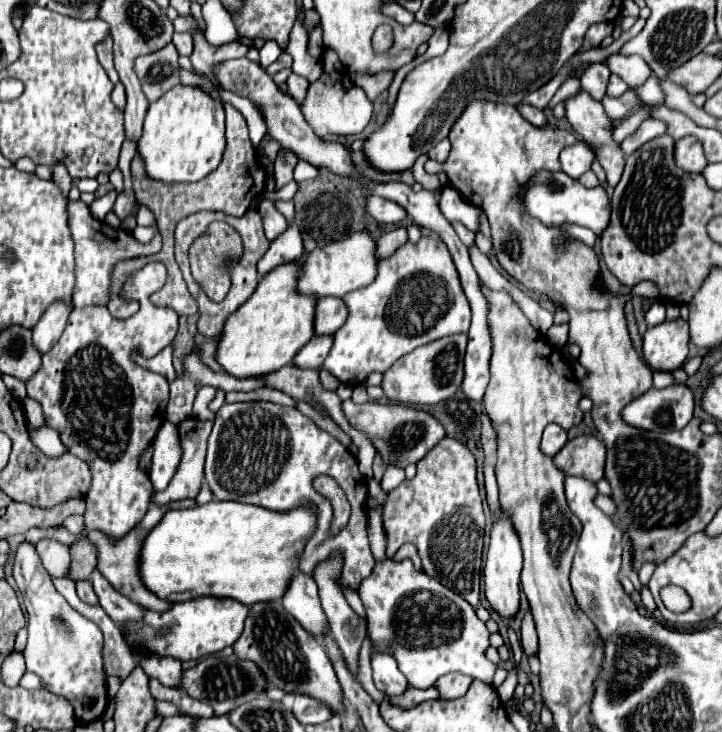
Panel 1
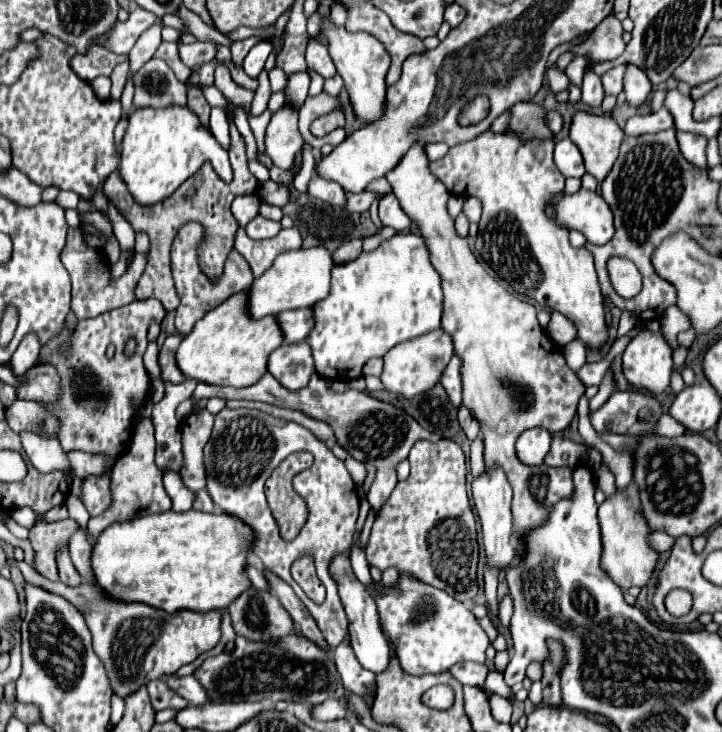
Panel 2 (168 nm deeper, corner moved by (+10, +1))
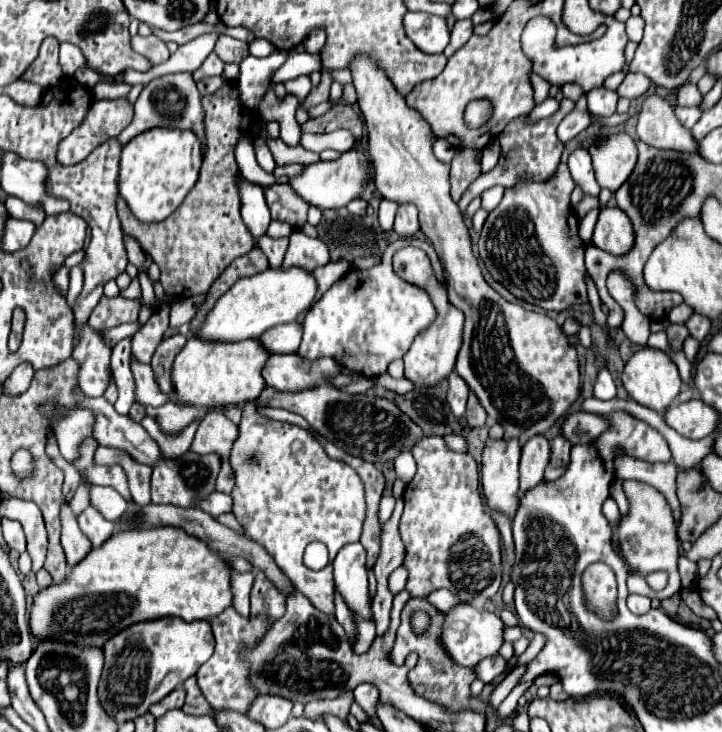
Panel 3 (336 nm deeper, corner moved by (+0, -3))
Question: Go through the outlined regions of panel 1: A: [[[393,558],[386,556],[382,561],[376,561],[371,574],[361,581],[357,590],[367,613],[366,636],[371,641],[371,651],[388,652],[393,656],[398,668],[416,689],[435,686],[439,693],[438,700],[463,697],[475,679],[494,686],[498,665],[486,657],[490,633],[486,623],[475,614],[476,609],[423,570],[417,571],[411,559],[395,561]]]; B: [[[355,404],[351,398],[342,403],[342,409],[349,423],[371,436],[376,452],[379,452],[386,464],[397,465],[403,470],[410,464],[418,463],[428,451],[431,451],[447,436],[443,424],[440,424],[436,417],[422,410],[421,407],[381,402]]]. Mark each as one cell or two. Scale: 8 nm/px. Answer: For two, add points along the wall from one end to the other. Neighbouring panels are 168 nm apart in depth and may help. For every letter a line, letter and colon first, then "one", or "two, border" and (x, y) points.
A: two, border (473, 680), (467, 674), (454, 671), (443, 674), (434, 685)
B: one

